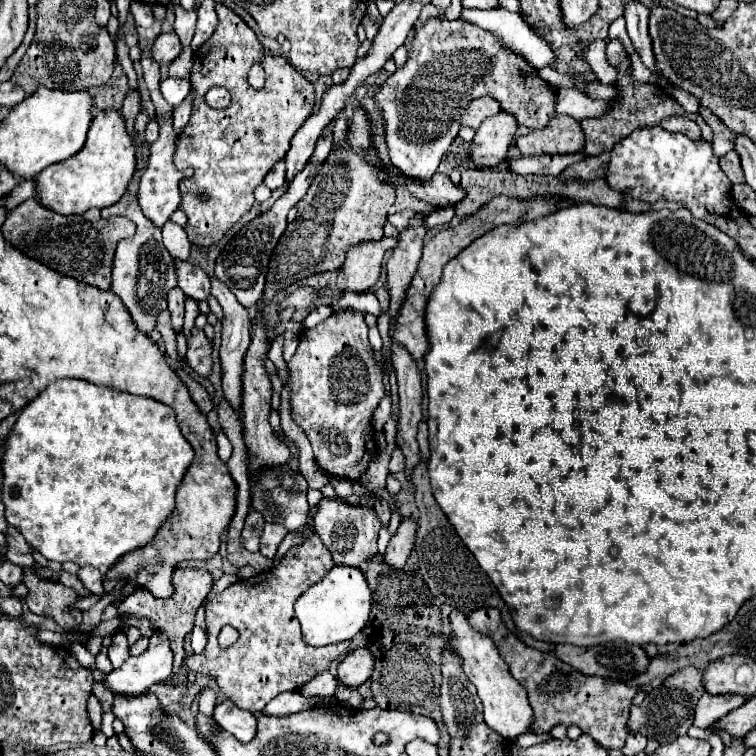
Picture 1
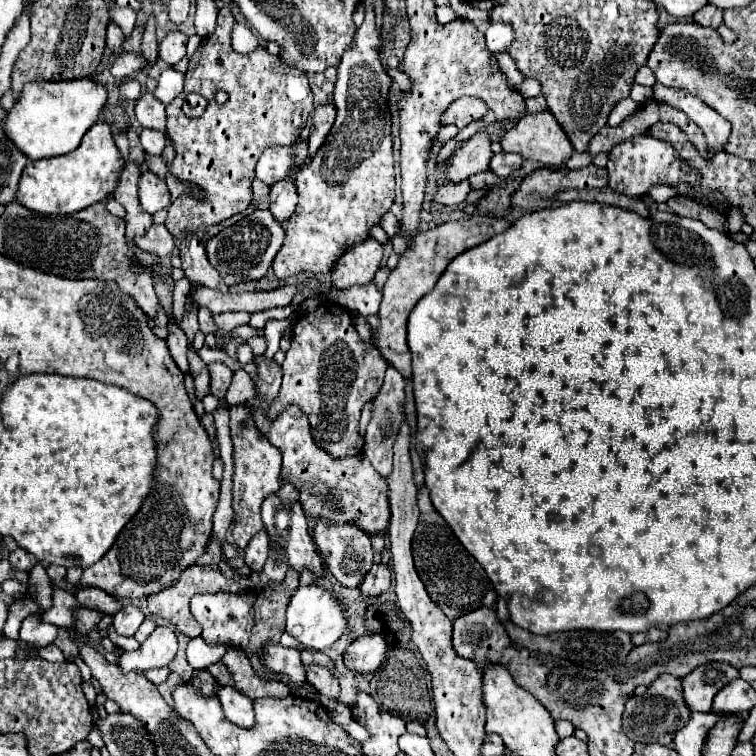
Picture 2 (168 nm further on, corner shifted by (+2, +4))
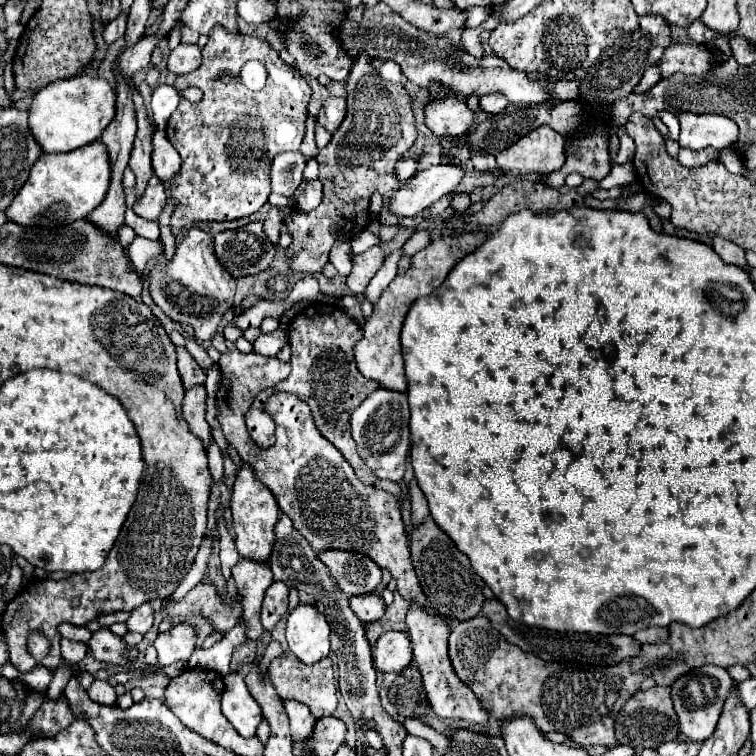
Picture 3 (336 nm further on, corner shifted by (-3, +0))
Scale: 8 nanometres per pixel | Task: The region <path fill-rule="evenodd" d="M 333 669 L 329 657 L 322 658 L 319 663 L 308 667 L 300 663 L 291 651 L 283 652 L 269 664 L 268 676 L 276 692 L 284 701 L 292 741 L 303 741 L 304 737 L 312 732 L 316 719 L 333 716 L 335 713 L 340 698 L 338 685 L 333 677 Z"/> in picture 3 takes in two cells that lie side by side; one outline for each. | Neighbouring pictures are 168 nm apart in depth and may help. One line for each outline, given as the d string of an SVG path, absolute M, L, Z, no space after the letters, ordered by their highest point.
M287 651L271 661L268 666L268 676L283 701L296 700L296 702L307 705L313 718L319 719L333 716L339 703L338 685L333 677L333 669L329 657L322 658L319 663L308 667L300 663L291 651Z
M286 700L283 704L288 713L292 741L303 741L304 737L312 732L316 719L313 718L305 704L296 702L296 700Z

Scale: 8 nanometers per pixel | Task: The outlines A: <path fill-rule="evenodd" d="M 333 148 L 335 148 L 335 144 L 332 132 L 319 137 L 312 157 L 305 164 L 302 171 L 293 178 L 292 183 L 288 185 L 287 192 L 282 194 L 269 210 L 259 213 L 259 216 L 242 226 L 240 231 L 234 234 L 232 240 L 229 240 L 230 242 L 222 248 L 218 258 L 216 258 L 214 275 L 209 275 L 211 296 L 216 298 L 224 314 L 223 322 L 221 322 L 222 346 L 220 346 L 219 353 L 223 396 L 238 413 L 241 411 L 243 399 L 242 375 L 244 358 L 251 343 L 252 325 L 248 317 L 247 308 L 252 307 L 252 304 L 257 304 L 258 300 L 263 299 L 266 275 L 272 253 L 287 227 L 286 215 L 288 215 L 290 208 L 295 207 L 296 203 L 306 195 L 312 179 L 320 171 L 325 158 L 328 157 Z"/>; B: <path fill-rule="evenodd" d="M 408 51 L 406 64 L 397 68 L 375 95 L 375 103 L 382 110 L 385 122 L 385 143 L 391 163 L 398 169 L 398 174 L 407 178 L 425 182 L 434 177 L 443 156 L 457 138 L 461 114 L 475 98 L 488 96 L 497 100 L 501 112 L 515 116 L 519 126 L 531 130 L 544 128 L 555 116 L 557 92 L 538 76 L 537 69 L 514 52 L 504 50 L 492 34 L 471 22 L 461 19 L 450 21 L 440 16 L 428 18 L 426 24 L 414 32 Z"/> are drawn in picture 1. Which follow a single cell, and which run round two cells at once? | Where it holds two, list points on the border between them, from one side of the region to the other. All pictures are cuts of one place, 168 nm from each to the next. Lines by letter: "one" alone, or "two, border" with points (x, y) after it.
A: two, border (214, 275), (230, 292), (246, 309)
B: one

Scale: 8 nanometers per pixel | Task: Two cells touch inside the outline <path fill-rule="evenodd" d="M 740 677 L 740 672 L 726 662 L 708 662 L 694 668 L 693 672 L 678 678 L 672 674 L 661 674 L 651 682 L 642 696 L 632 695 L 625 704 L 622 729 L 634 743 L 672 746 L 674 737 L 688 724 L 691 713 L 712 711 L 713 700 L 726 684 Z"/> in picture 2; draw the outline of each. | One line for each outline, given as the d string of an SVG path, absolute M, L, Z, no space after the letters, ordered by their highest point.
M708 662L694 668L682 679L683 696L691 713L712 711L718 691L739 677L738 669L726 662Z
M668 673L657 675L647 687L645 694L632 695L626 702L622 729L631 742L671 747L676 733L683 730L691 718L691 710L683 696L682 678Z

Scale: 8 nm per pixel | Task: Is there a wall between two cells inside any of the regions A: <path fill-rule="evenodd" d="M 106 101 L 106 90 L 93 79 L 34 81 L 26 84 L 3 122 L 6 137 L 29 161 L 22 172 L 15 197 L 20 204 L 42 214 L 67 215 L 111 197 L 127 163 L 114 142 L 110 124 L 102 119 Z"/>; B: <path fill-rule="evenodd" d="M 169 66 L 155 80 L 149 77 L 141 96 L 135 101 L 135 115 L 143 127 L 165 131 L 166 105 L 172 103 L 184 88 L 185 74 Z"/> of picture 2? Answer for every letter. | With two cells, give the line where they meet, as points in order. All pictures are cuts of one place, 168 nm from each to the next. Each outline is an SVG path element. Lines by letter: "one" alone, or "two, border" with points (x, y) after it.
A: two, border (101, 118), (83, 134), (81, 141), (73, 150), (65, 154), (29, 162)
B: two, border (157, 80), (154, 94), (165, 105)

